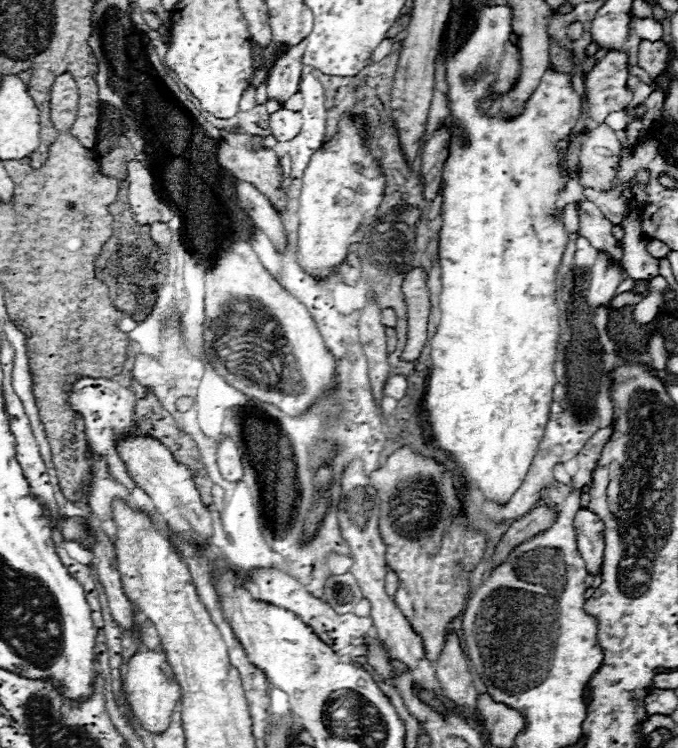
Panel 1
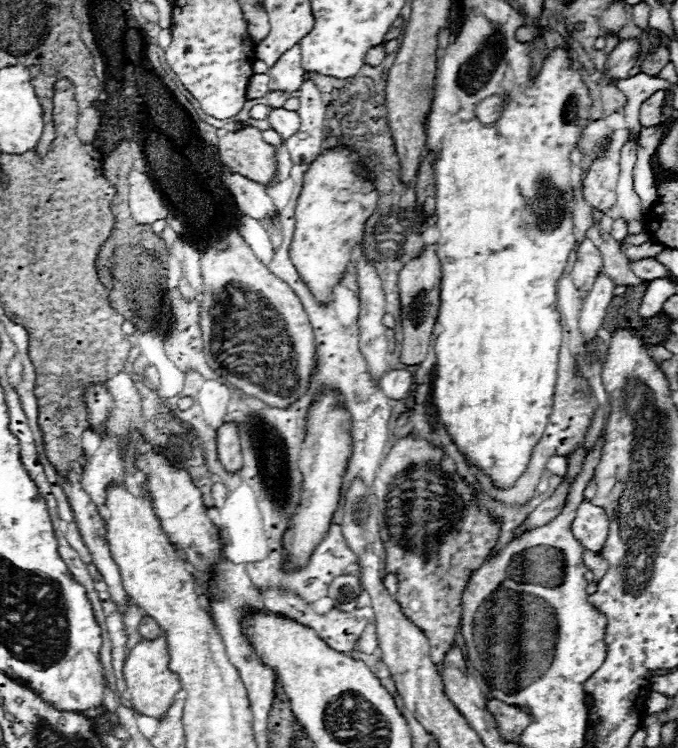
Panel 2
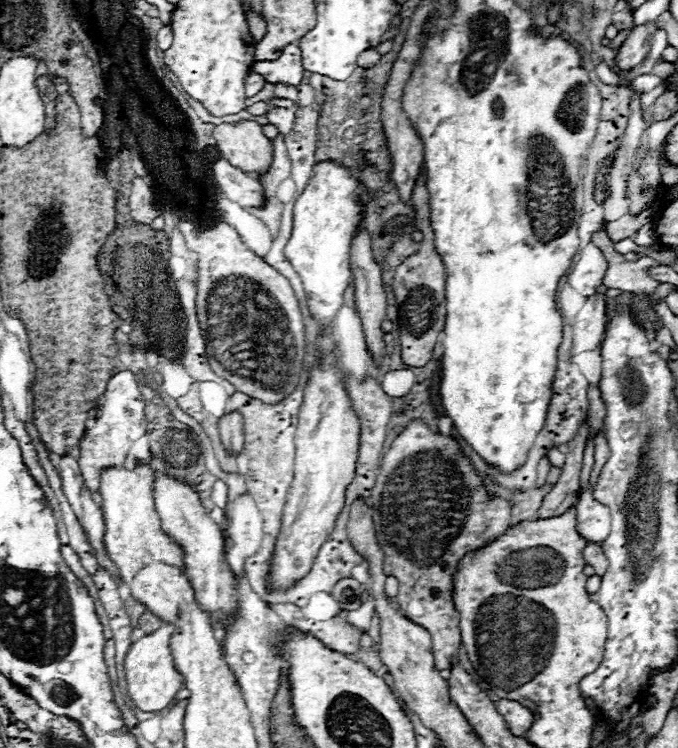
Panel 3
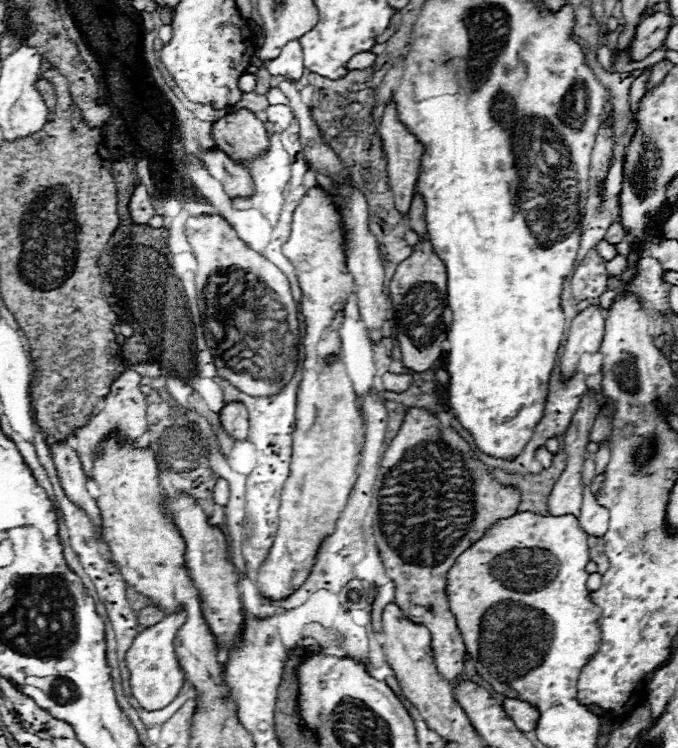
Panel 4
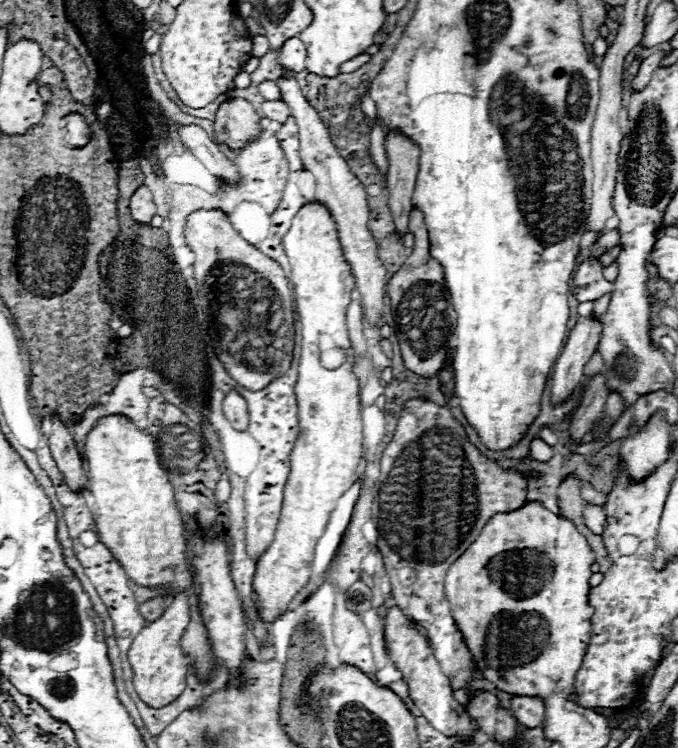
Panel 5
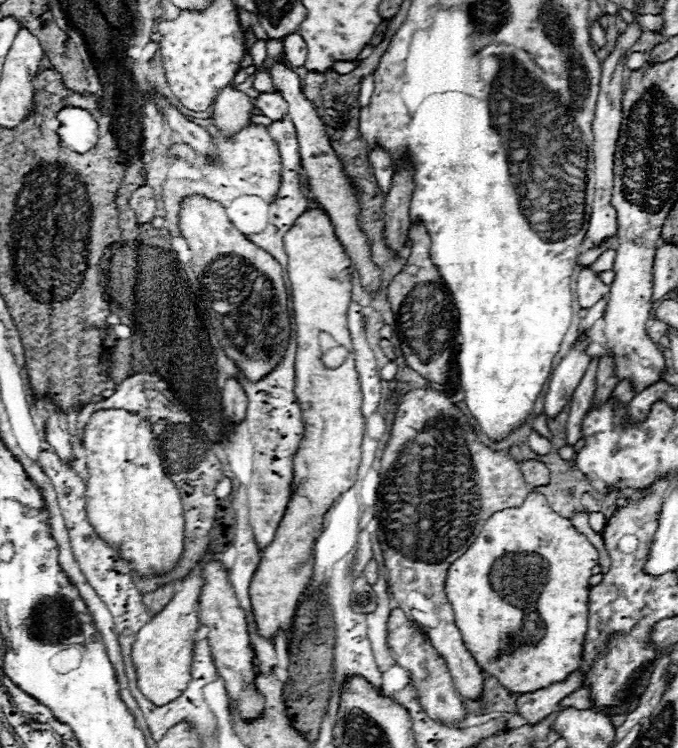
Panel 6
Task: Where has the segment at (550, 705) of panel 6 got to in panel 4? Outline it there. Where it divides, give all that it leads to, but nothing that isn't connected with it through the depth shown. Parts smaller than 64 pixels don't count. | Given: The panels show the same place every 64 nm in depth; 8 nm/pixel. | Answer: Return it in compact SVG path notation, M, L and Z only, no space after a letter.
M506 698L502 706L504 706L506 714L510 716L510 720L518 726L518 730L530 732L530 730L536 728L540 712L530 702L522 702L518 698Z

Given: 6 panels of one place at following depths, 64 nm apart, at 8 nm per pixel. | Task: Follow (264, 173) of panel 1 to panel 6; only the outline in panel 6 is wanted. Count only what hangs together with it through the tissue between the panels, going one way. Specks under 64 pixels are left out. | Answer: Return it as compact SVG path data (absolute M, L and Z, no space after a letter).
M234 84L224 86L218 92L218 98L214 100L214 122L224 136L232 136L248 126L248 112L252 112L252 100Z

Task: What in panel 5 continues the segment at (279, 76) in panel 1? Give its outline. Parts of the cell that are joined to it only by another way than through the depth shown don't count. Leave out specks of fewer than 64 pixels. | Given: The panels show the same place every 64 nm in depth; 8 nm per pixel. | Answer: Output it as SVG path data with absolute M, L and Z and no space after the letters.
M288 38L282 48L280 48L280 64L290 70L290 72L300 72L304 70L304 60L306 60L306 48L300 38Z

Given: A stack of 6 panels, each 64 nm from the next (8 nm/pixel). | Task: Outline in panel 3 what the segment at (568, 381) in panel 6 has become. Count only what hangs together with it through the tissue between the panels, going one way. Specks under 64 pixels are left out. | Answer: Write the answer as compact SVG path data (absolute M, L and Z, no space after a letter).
M604 294L590 296L574 322L574 346L572 356L584 350L594 350L600 346L606 328L606 298Z

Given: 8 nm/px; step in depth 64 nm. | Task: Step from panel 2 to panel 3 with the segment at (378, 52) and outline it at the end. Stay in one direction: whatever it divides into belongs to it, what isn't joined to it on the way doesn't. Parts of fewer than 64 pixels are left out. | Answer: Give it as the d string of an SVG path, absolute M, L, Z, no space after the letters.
M374 48L362 52L362 54L356 58L356 64L358 64L360 68L370 68L370 66L374 66L374 64L378 64L378 62L380 62L380 54L378 54Z

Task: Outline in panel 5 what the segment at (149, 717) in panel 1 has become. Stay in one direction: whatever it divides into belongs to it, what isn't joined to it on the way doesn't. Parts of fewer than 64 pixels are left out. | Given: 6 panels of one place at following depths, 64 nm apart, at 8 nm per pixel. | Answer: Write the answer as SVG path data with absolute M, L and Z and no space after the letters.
M180 592L164 610L164 614L146 624L134 638L130 650L128 650L128 662L134 670L134 688L136 694L148 704L148 706L166 706L182 694L186 688L188 678L188 656L184 654L180 646L180 638L186 632L186 626L190 624L190 602L188 594Z

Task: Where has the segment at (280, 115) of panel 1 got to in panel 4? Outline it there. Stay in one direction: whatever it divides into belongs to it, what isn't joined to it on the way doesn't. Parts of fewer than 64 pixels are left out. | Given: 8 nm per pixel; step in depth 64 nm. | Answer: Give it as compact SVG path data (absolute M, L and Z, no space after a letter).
M270 104L270 106L266 106L264 112L266 112L270 122L280 124L282 128L286 128L292 122L292 110L288 106L284 106L284 104L276 104L276 106Z

